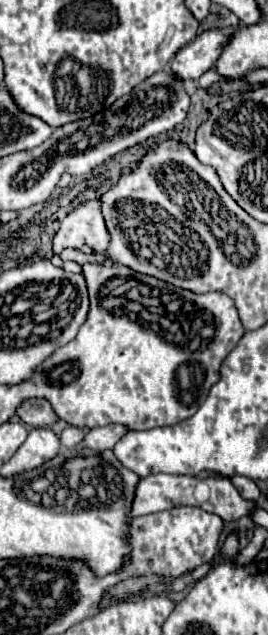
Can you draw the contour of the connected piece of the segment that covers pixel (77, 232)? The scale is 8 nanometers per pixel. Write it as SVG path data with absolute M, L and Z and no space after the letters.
M85 200L73 206L53 240L53 252L59 254L63 248L79 250L83 244L95 252L105 252L109 246L109 234L101 216L99 200Z

